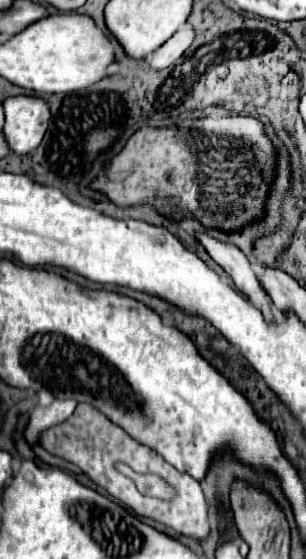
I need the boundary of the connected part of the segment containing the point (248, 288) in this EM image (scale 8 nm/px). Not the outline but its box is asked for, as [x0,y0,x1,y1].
[198,232,274,322]

